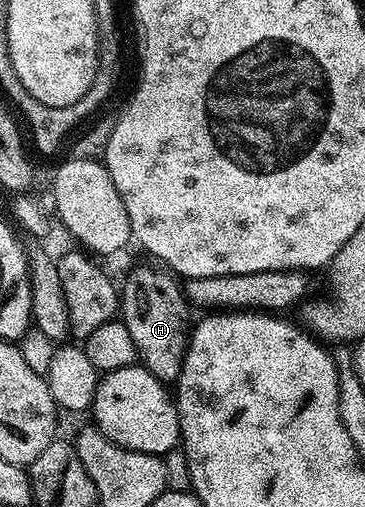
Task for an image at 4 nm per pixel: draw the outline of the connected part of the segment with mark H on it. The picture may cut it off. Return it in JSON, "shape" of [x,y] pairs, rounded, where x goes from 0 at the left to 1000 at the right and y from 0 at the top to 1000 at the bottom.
{"shape":[[[408,519],[359,529],[342,560],[329,560],[326,621],[348,641],[348,657],[359,657],[359,673],[370,673],[384,722],[400,724],[427,748],[482,751],[507,710],[507,635],[523,606],[488,544],[449,525]]]}

